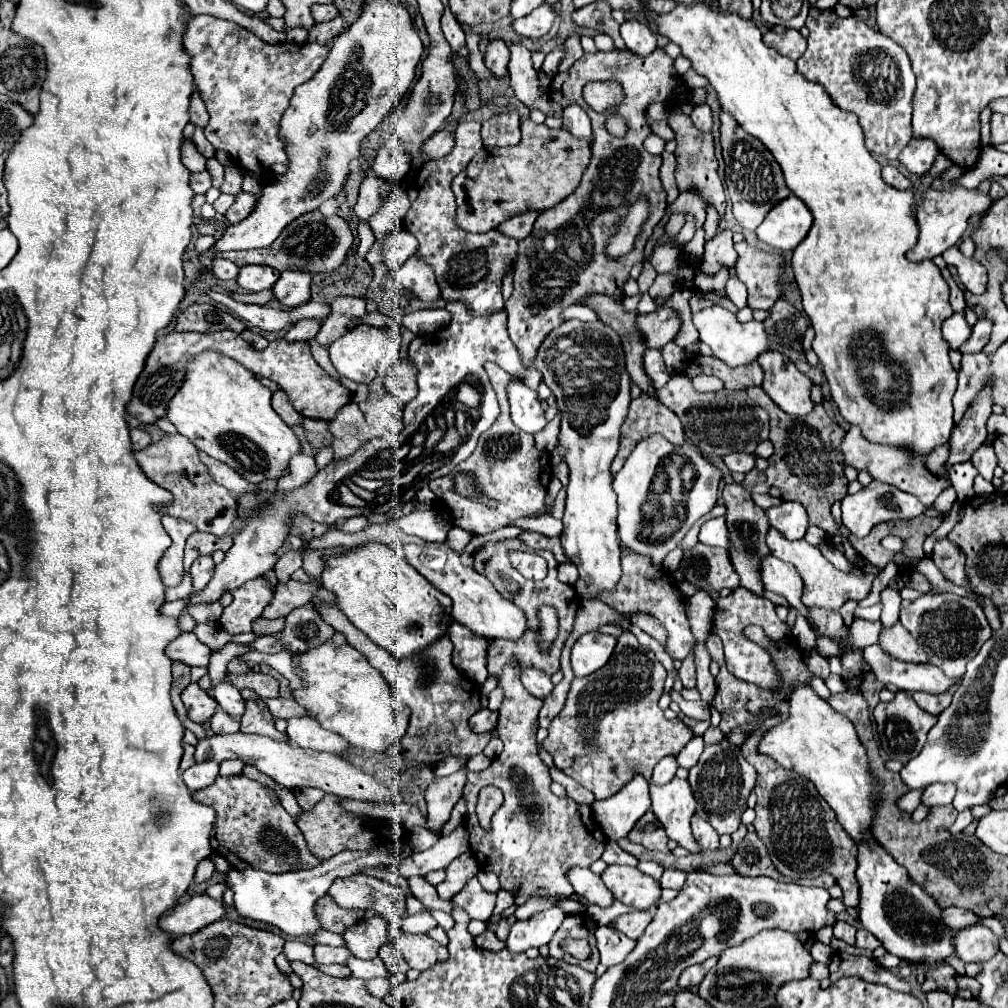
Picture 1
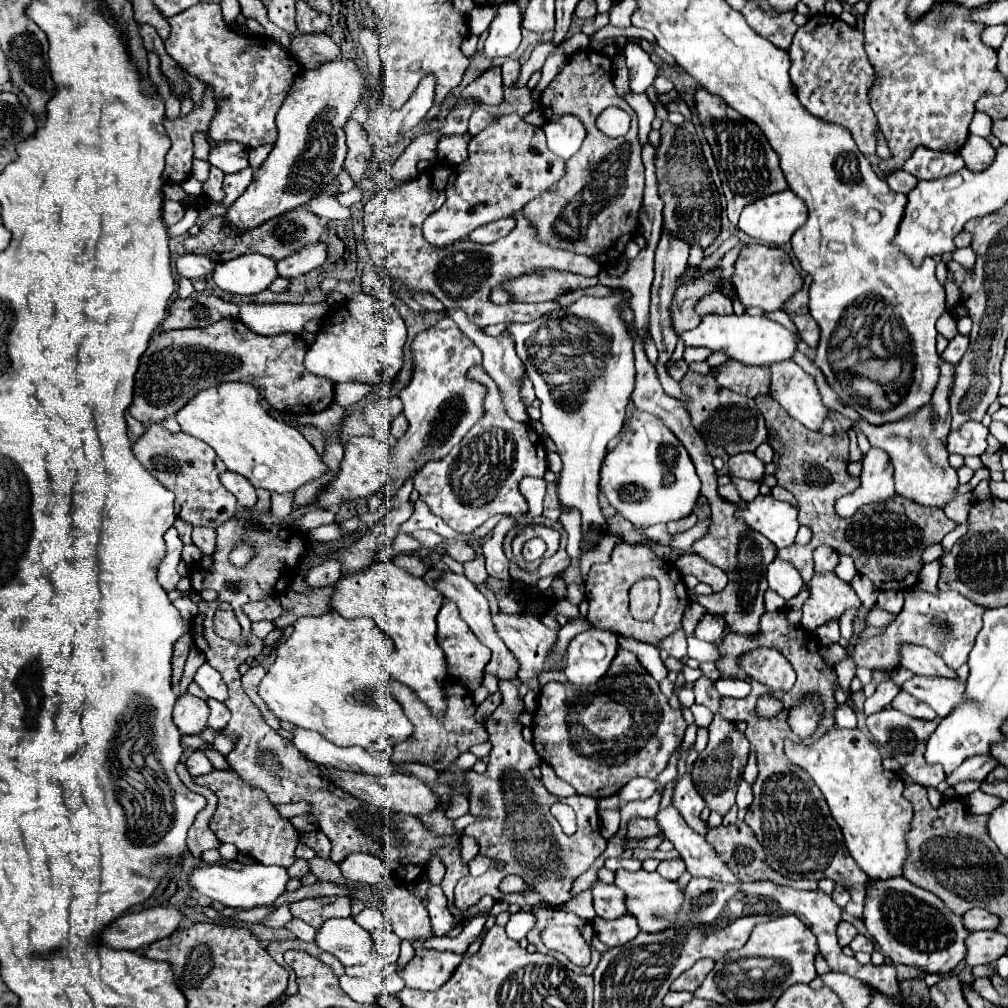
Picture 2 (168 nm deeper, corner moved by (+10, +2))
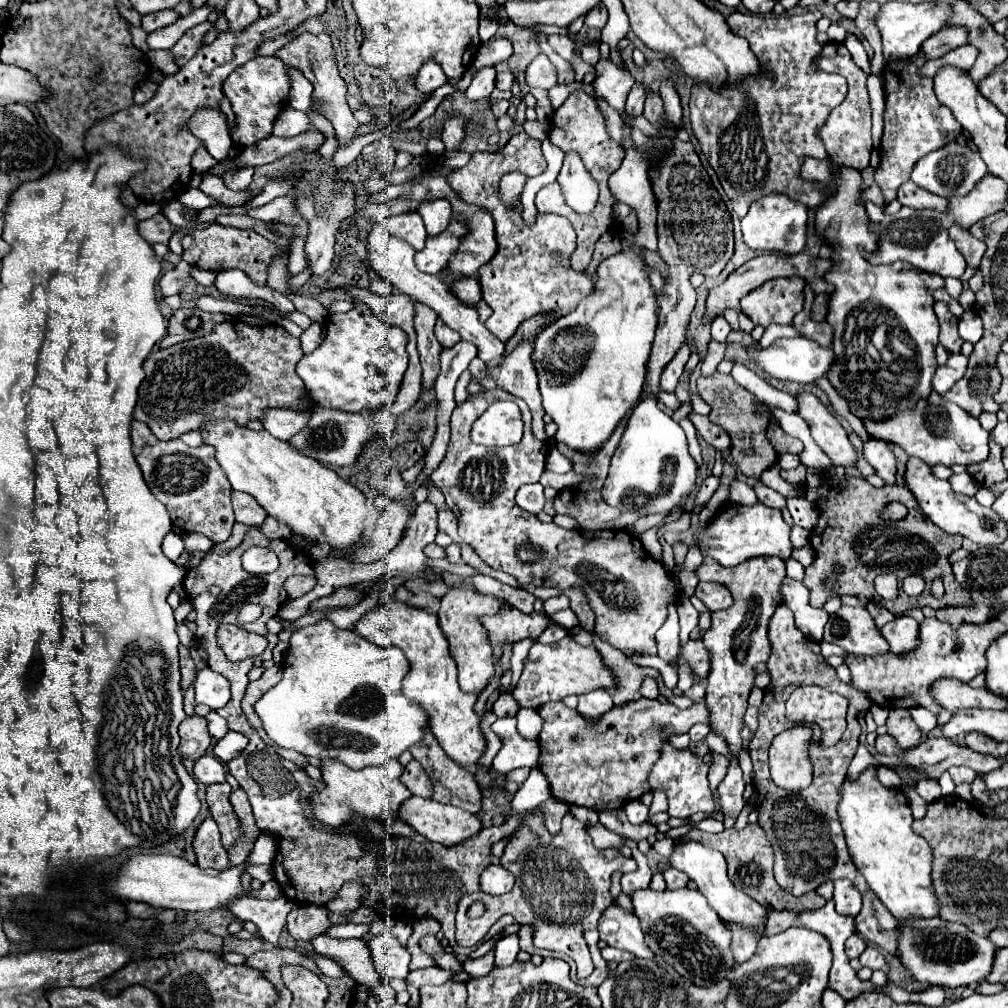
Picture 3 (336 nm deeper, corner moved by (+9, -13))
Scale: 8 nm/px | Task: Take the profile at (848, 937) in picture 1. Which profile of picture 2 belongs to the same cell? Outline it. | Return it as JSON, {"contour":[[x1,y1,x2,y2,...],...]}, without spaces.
{"contour":[[842,921,842,923,838,925,838,943,840,943,842,947,850,945,850,941,852,941,856,935,858,935,858,931,856,931,856,927,854,927,852,923]]}

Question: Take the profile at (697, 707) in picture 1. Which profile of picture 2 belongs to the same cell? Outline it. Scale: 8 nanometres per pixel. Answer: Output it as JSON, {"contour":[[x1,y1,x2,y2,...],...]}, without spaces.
{"contour":[[692,705,690,709,694,711,694,717,696,717,696,725,698,725,698,727,708,727,708,725,710,725,710,721,712,721,712,713,710,713,706,707]]}

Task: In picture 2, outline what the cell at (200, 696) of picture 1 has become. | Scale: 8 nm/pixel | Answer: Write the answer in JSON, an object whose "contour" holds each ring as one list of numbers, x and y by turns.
{"contour":[[190,693,180,695,174,707,174,725,180,729,182,735,200,735,206,729,208,713,210,709,206,701]]}

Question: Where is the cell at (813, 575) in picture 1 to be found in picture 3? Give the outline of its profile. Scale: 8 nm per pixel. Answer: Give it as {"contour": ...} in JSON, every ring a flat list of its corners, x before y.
{"contour":[[841,606,837,616,831,616,831,620,825,624,823,640,833,642,845,648,847,654,855,656,875,656,889,650,865,608]]}

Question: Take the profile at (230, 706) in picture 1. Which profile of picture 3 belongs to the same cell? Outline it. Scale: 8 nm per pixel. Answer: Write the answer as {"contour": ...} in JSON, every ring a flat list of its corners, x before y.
{"contour":[[203,668,195,678,195,702,205,704,211,710,219,710,229,702,229,682,225,676,213,672,211,668]]}

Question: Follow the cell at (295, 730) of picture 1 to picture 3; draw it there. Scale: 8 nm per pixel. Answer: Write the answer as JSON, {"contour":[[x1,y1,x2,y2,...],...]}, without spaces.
{"contour":[[327,758,321,764,321,774,327,786,323,792,317,792,313,796,313,808,315,808,313,816,331,828,351,822,355,816,381,818,391,826,397,820,399,804,407,796,411,796,409,790,399,782,401,772,403,766,397,760,387,760,387,764,383,766,365,766,361,770,353,770,339,760]]}

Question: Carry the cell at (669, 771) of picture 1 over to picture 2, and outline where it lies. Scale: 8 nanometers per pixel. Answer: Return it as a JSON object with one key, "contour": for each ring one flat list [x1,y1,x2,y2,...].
{"contour":[[634,777,634,781,630,781,628,785,622,787,622,791,618,793,622,803,630,803,630,801,642,801,654,795,654,781,646,779,646,777]]}

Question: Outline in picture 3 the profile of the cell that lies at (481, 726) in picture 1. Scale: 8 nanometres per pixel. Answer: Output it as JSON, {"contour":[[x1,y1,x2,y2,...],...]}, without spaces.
{"contour":[[509,692,501,694,501,696,495,700,495,704,493,704,493,714,495,714,497,718,515,716,517,710,519,710,519,706,515,704,515,698,513,698]]}

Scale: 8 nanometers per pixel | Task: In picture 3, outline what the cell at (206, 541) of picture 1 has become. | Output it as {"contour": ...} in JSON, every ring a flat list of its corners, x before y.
{"contour":[[183,534,183,540,185,540,185,548,191,552,195,552,195,550,209,552,213,548,213,542,203,534]]}

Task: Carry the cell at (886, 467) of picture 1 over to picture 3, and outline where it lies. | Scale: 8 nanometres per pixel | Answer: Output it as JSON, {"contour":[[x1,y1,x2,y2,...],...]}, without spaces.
{"contour":[[909,458,907,468,905,468,905,488,915,496,921,512,941,530,949,534,959,534,965,536,981,546,999,546,1007,538,1007,528,1005,522,991,510,983,508,977,504,975,498,967,496,957,496,951,490,951,484,947,480,939,480,927,464,919,458]]}

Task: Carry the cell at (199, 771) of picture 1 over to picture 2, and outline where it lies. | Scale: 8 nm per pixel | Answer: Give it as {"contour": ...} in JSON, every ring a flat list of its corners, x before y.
{"contour":[[194,751,188,759,186,759,186,767,190,771,192,777,198,777,198,775,204,775,204,773,210,773,214,767,210,763,210,759,202,753,202,751]]}

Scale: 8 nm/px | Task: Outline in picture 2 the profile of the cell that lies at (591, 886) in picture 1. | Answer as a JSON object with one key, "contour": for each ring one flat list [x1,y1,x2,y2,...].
{"contour":[[596,881,592,885,592,897,594,897,596,917,618,919,618,917,624,917,628,913,626,895,616,885,606,885,602,881]]}

